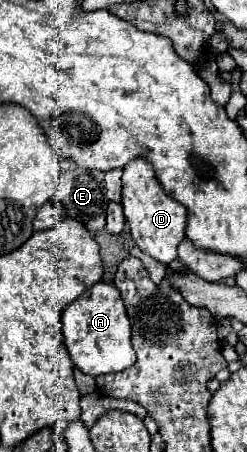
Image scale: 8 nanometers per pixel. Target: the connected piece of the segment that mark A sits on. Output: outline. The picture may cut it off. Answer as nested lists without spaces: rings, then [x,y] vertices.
[[[99,281],[97,285],[89,287],[81,297],[65,307],[61,323],[69,355],[75,367],[79,367],[83,373],[97,377],[103,373],[123,371],[135,363],[135,353],[131,347],[131,323],[115,283]]]

